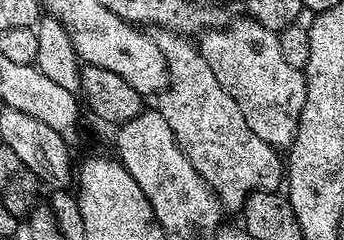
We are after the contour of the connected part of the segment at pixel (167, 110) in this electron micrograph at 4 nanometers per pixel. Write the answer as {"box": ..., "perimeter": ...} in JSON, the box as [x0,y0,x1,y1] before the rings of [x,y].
{"box":[152,30,283,212],"perimeter":[[[158,30],[152,38],[155,45],[159,45],[169,70],[169,85],[159,95],[159,100],[161,99],[159,119],[160,122],[162,119],[169,126],[169,131],[173,134],[174,139],[172,142],[181,152],[184,162],[195,165],[195,173],[199,173],[199,177],[203,177],[203,181],[207,181],[207,185],[217,195],[218,201],[226,212],[240,212],[251,193],[277,191],[280,183],[281,186],[283,183],[283,159],[282,156],[281,159],[277,156],[280,155],[278,148],[263,141],[263,137],[255,137],[255,129],[251,129],[251,125],[247,125],[239,105],[235,105],[235,101],[227,93],[227,89],[223,89],[223,85],[219,85],[215,73],[211,73],[207,61],[203,61],[200,50],[194,44],[192,47],[189,44],[192,42],[186,36],[176,35],[173,31]]]}

